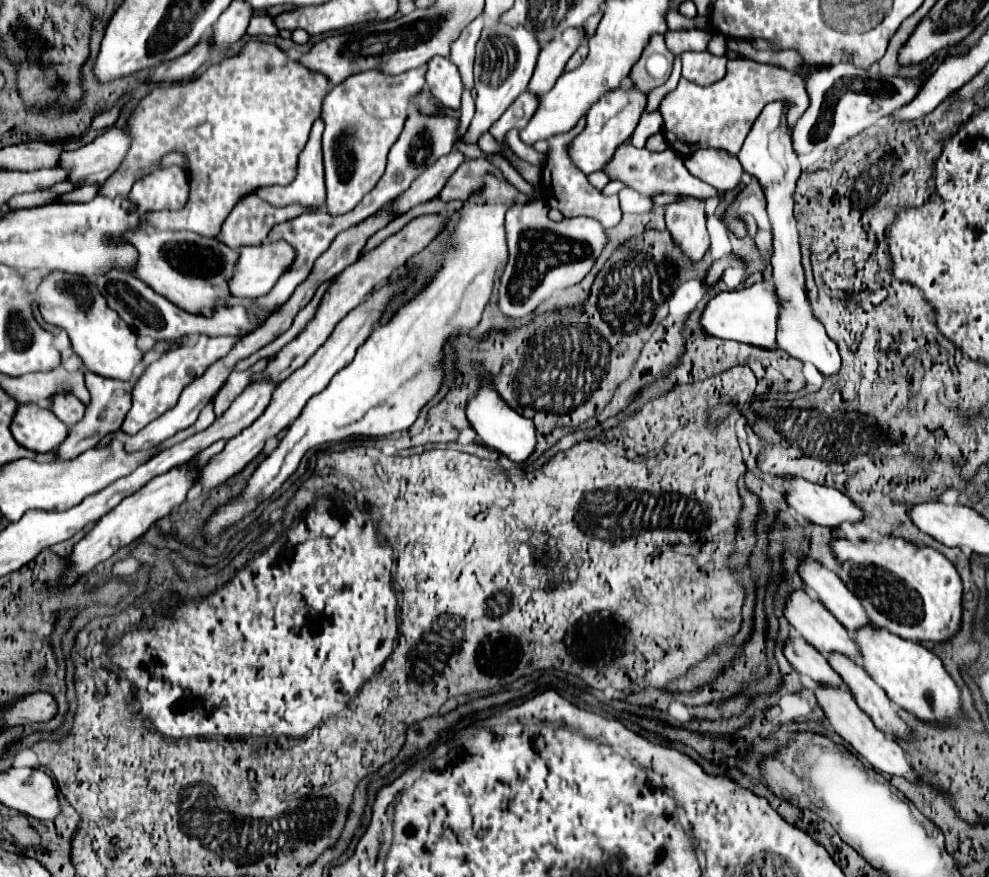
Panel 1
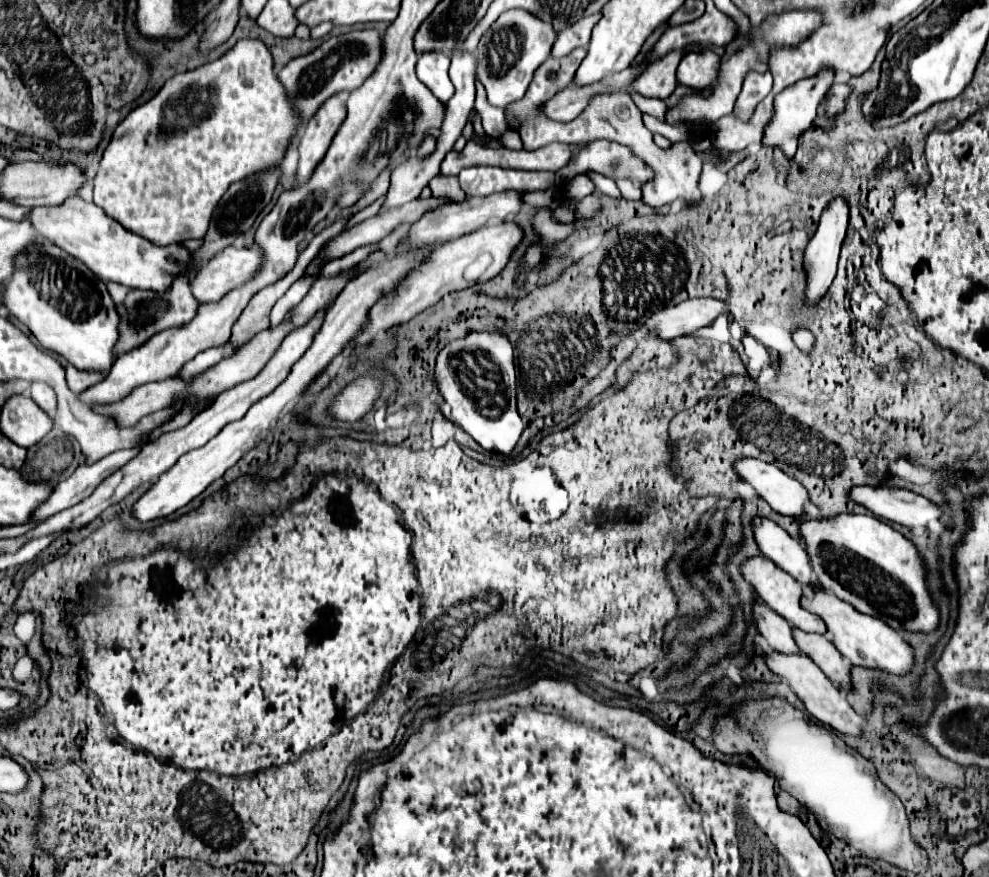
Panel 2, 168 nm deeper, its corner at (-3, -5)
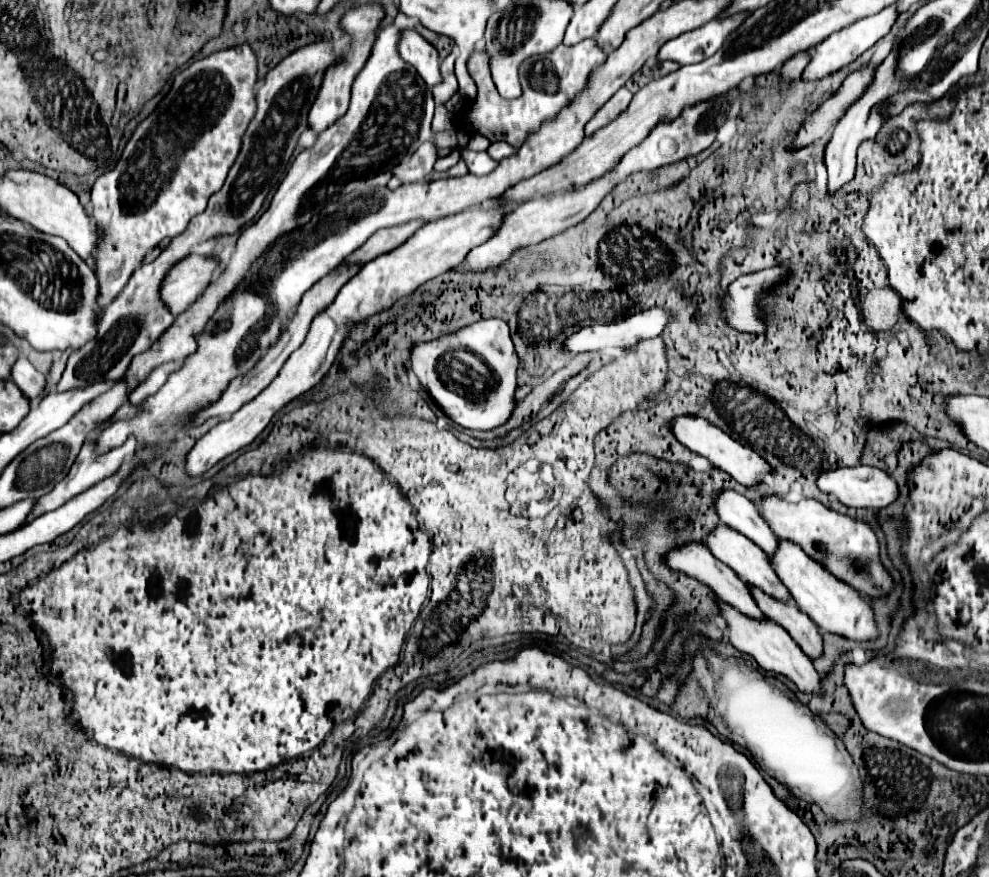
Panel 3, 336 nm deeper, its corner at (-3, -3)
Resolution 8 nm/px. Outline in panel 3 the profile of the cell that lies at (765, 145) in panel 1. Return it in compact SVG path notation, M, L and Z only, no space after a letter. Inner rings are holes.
M893 4L893 6L883 8L879 14L861 18L861 20L853 22L851 26L845 26L843 30L837 30L835 34L827 36L823 42L819 42L819 46L815 46L813 58L811 58L811 62L807 64L807 68L805 68L805 72L803 72L803 78L807 78L807 80L817 80L817 78L825 78L827 74L833 74L835 70L843 68L843 66L849 64L851 60L855 60L861 52L869 50L869 48L871 48L877 40L881 40L885 34L889 34L889 30L891 30L891 26L895 24L897 16L899 16L897 4Z

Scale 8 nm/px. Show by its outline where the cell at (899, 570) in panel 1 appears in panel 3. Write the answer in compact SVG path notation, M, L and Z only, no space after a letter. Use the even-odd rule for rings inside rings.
M763 496L757 506L775 536L799 544L807 556L815 558L855 590L863 590L867 596L875 598L885 596L893 588L893 580L879 560L877 536L865 522L837 514L817 500L801 500L793 504L781 496Z

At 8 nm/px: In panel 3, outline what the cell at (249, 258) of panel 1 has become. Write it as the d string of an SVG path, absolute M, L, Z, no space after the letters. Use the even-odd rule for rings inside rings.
M189 254L187 258L179 260L167 272L161 286L161 298L171 314L179 316L187 306L191 306L209 286L211 278L215 278L219 264L209 256Z

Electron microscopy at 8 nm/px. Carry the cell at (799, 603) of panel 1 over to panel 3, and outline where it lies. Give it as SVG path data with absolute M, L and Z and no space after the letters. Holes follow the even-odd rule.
M717 524L705 538L709 550L713 552L713 556L717 560L721 560L723 564L731 566L731 570L735 574L739 574L739 578L743 578L743 582L749 582L757 588L761 588L765 594L773 596L773 598L779 598L779 600L785 600L785 602L791 602L791 596L787 592L787 588L783 586L783 582L777 578L777 574L773 572L773 568L769 566L769 560L767 560L767 554L755 544L751 542L747 536L731 530L729 526L723 526L723 524Z

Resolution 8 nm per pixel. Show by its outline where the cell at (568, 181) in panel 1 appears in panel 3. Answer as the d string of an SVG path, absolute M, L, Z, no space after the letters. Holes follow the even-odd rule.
M587 38L575 46L559 44L555 50L547 54L535 54L535 58L527 58L519 68L519 82L523 86L523 94L519 98L503 98L495 90L495 82L491 78L487 52L473 52L467 60L467 70L477 84L477 96L455 116L455 126L465 130L467 134L481 134L489 142L507 142L519 148L527 134L537 130L545 120L557 116L557 112L567 106L575 94L585 86L589 72L605 60L605 52L599 50L593 38Z

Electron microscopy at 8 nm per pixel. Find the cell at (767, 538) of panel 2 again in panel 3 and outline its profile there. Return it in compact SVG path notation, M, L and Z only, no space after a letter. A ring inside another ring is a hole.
M723 488L715 498L715 512L723 524L753 540L767 554L777 550L777 536L767 526L767 522L763 522L757 506L743 494Z

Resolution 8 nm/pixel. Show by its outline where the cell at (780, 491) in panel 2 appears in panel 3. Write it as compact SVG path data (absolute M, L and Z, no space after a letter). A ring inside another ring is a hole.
M679 416L679 418L673 418L669 422L671 426L671 432L675 434L675 438L687 446L691 452L695 454L701 454L705 456L709 462L713 462L717 468L725 470L727 474L731 474L737 482L745 484L745 486L751 486L751 484L757 484L759 482L759 474L771 470L767 466L767 462L755 454L755 450L751 450L749 446L743 446L739 444L737 440L733 440L729 434L725 434L723 430L719 430L717 426L713 426L711 422L707 422L705 418L699 418L699 416Z

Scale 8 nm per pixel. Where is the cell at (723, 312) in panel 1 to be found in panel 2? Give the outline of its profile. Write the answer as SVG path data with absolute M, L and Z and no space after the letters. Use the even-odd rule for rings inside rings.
M693 298L677 306L667 306L645 320L645 328L657 332L661 338L673 340L709 328L719 316L727 314L727 304L715 298Z

